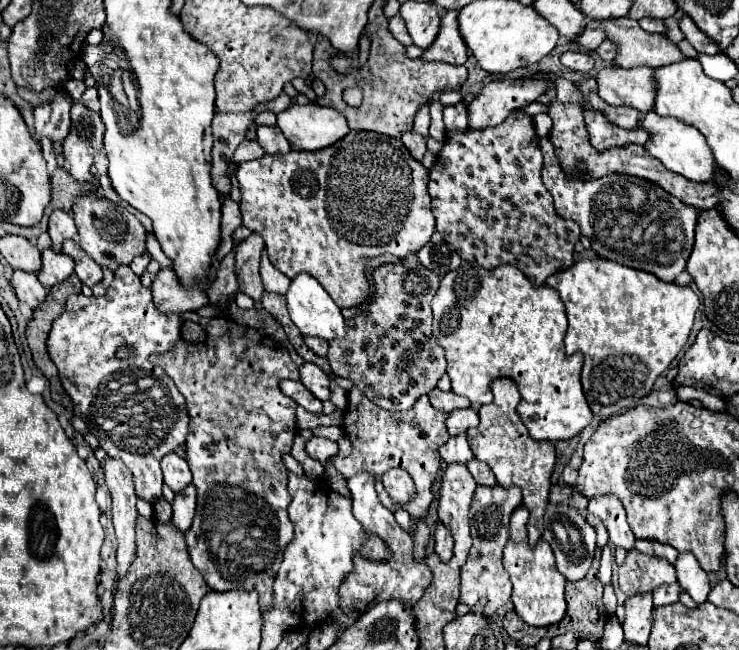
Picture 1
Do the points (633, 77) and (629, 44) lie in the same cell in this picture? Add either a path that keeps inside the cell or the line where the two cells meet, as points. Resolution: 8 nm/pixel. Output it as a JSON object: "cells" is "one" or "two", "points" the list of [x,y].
{"cells":"two","points":[[616,66],[627,69],[635,67],[650,67],[655,69]]}

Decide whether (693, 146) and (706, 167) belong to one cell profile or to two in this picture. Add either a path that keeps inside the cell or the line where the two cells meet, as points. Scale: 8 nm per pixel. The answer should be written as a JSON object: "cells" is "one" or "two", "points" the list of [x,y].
{"cells":"one","points":[[700,156]]}

